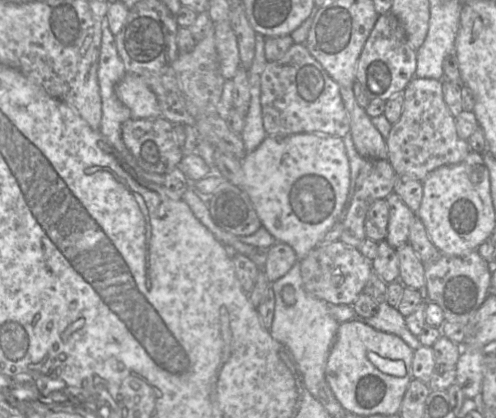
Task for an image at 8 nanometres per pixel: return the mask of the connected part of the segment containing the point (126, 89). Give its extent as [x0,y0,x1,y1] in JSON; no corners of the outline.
[115,73,161,119]

